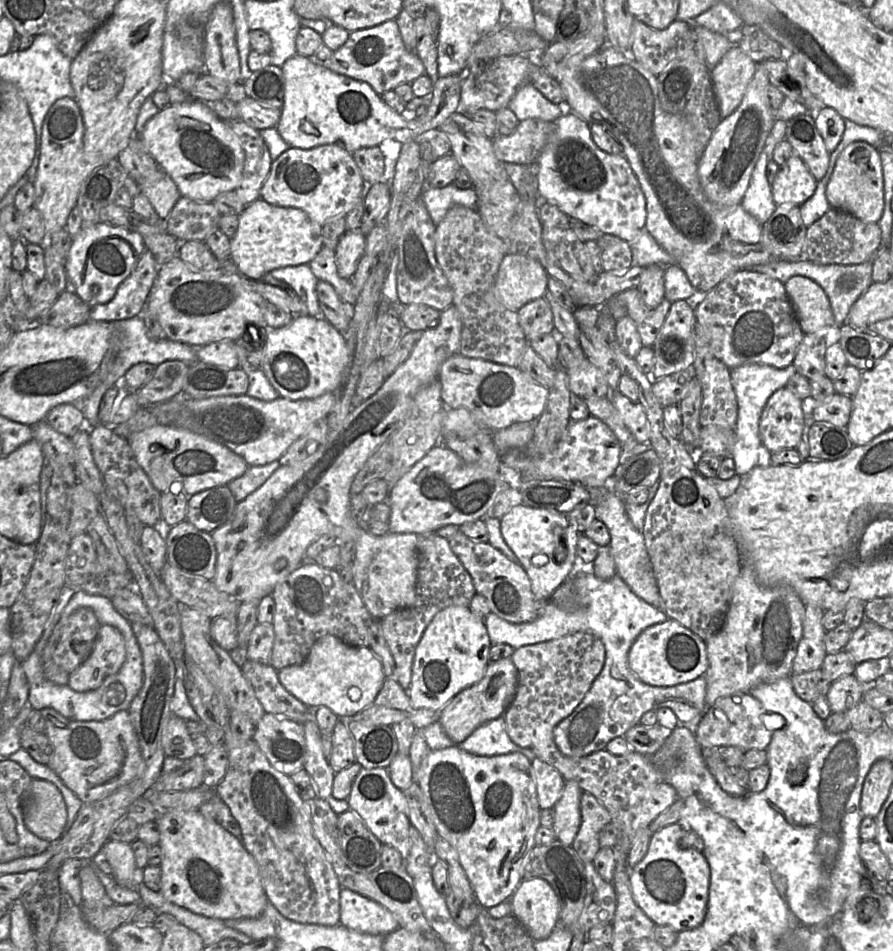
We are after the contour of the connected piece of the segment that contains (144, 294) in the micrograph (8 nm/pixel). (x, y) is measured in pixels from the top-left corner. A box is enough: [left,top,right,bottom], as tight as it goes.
[90,250,159,322]

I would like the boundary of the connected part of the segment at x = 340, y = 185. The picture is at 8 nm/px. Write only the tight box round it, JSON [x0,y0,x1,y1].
[260,144,367,226]

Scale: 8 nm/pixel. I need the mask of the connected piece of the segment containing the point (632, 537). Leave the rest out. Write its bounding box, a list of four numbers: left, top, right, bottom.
[595,489,665,612]

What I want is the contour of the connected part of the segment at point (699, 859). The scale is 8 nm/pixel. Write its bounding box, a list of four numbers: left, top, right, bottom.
[629,823,710,932]

